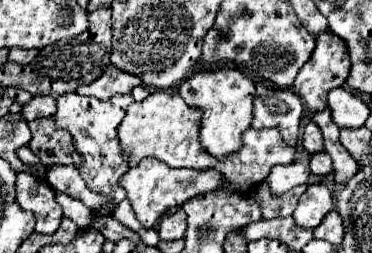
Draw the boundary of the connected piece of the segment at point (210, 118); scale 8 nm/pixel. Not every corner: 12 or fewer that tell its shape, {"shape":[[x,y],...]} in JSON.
{"shape":[[237,69],[179,85],[201,111],[199,143],[237,155],[253,121],[255,85]]}

